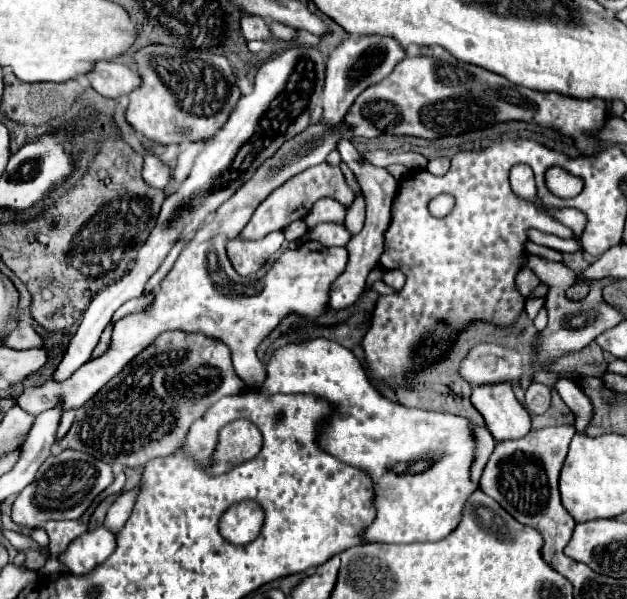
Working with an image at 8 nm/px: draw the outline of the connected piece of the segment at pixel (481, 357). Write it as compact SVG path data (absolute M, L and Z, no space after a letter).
M477 345L461 363L461 377L473 385L513 383L523 375L525 363L513 349L501 345Z

